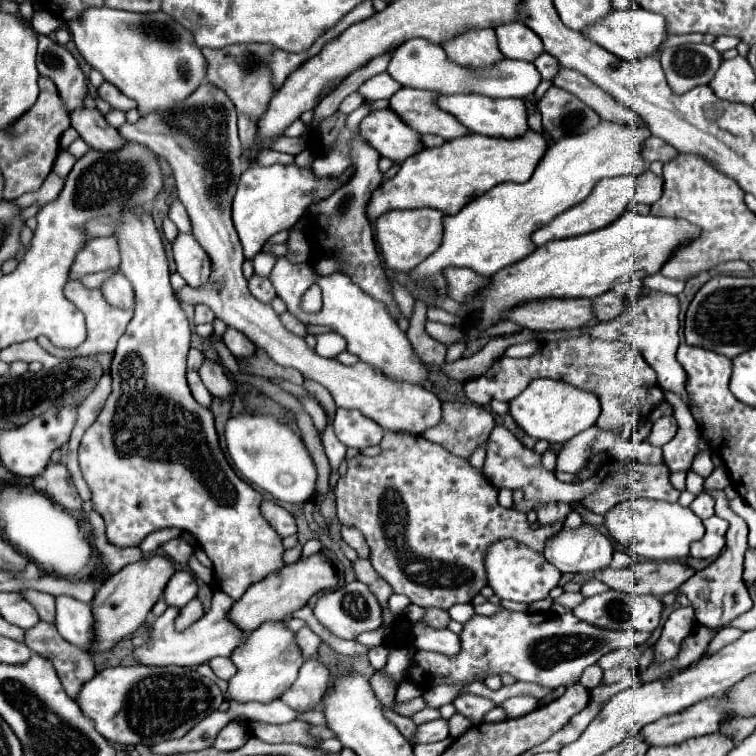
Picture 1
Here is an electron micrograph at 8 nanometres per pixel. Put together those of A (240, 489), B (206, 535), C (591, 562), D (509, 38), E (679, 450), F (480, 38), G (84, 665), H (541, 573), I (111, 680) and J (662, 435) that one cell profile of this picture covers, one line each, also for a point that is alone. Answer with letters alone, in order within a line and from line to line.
A B
C
D
E
F
G
H
I
J

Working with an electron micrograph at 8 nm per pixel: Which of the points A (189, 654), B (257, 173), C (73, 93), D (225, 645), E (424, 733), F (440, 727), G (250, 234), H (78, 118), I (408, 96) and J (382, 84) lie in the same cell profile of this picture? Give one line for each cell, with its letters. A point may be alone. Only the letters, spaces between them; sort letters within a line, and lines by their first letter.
A D
B G
C
E F
H
I
J

